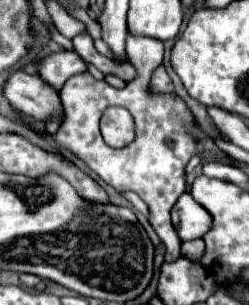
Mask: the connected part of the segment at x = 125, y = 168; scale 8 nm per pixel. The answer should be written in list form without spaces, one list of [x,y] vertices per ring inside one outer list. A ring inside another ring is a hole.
[[[128,34],[126,50],[130,56],[130,64],[136,68],[136,80],[126,84],[126,88],[116,89],[105,80],[96,80],[89,72],[78,74],[68,80],[68,84],[64,84],[64,88],[60,90],[60,98],[66,108],[66,120],[56,132],[56,140],[78,158],[82,158],[104,182],[114,186],[118,192],[132,190],[148,204],[150,224],[166,246],[166,262],[172,262],[180,258],[182,240],[178,238],[170,222],[170,210],[186,190],[184,166],[188,164],[196,148],[200,148],[200,152],[204,152],[204,160],[210,162],[222,162],[228,156],[214,144],[214,140],[206,132],[204,140],[196,140],[196,136],[192,136],[196,128],[200,128],[200,132],[204,128],[196,122],[194,114],[178,94],[158,94],[150,90],[152,72],[162,64],[164,58],[164,44],[160,40]],[[108,106],[126,108],[132,114],[136,126],[136,138],[118,150],[102,140],[98,128],[102,112]]]

